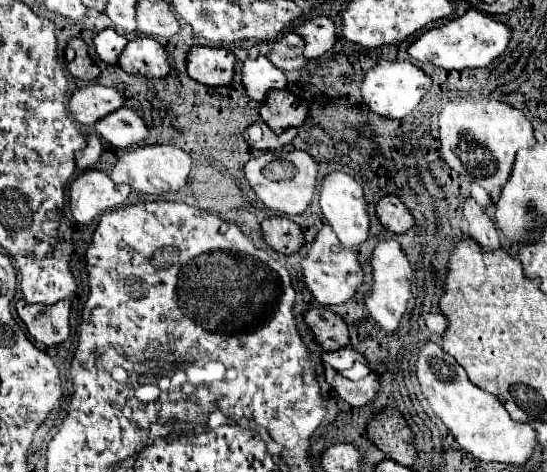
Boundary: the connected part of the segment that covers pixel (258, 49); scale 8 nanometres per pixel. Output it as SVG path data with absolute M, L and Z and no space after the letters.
M286 32L282 40L276 40L272 44L258 44L250 48L248 54L250 58L266 56L280 70L298 70L308 64L308 58L304 56L304 40L294 32Z

